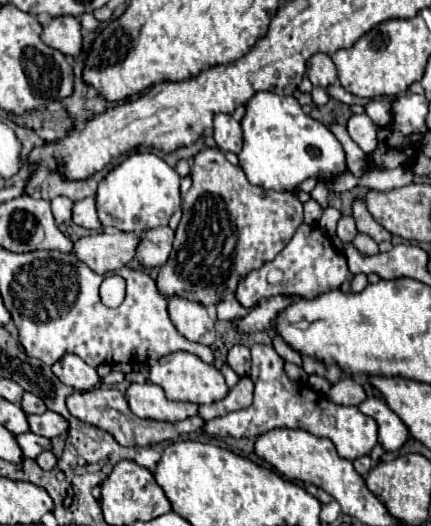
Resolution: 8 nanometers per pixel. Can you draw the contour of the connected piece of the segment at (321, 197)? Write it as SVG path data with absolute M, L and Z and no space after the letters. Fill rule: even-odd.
M317 183L315 189L313 189L309 195L311 195L323 209L329 205L329 191L327 191L327 187L325 187L323 183Z

